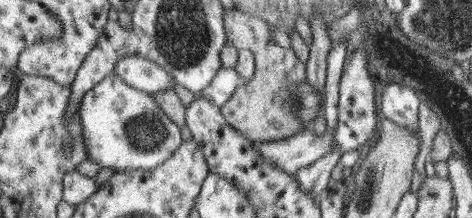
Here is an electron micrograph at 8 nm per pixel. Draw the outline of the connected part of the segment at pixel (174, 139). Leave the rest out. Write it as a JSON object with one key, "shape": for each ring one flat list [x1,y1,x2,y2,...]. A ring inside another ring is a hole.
{"shape":[[114,73,84,96,78,112,81,114,85,145,90,151,90,159,97,161,102,169,109,168,116,173,127,170,152,170,163,165,184,144,180,127,161,109,155,97,132,87]]}

